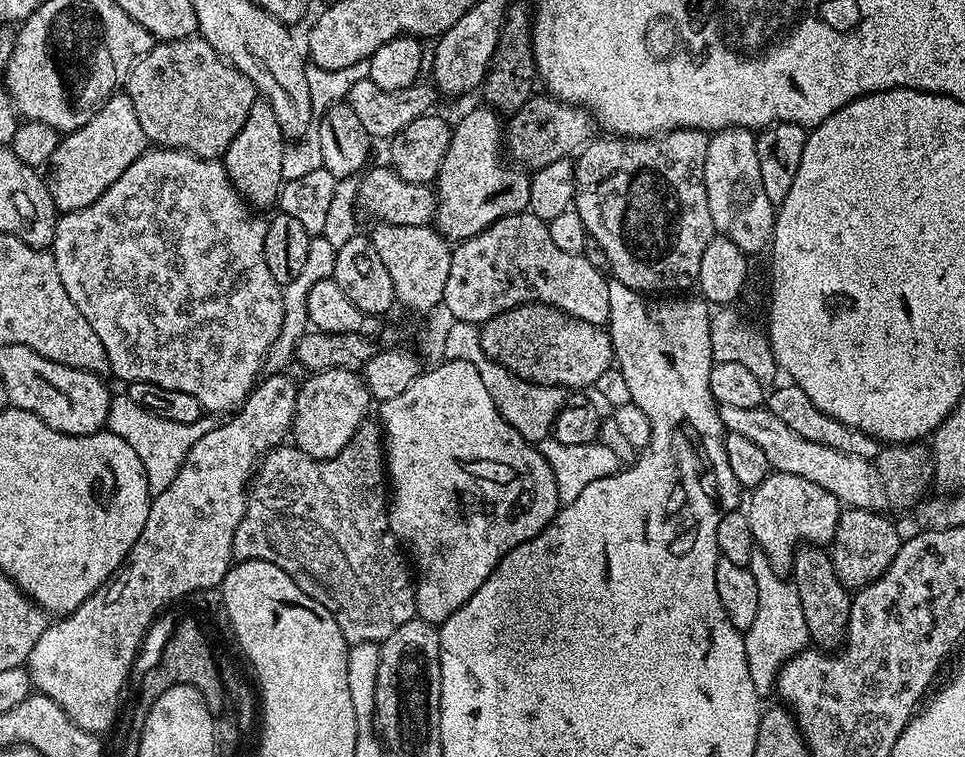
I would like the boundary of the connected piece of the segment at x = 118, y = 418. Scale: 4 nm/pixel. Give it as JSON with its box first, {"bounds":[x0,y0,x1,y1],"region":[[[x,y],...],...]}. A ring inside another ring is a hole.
{"bounds":[107,394,217,494],"region":[[[127,394],[113,395],[110,406],[108,407],[107,431],[114,433],[118,438],[130,442],[134,454],[142,458],[142,466],[146,466],[146,482],[148,491],[155,494],[166,490],[174,478],[178,478],[178,470],[186,462],[186,454],[210,430],[216,428],[217,421],[211,415],[204,414],[198,422],[170,422],[166,418],[158,418],[150,410],[138,406]]]}

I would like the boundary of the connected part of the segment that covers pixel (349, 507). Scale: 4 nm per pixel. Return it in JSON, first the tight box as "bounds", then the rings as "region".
{"bounds":[232,418,417,646],"region":[[[372,418],[364,419],[358,426],[358,430],[354,430],[354,438],[350,438],[350,442],[346,442],[346,446],[342,446],[342,450],[338,450],[338,454],[334,454],[334,458],[329,460],[310,458],[306,454],[302,454],[300,448],[285,442],[265,452],[259,461],[258,467],[250,480],[250,491],[246,496],[242,522],[238,522],[238,528],[234,530],[232,554],[237,561],[265,560],[274,566],[278,566],[278,570],[286,570],[286,574],[290,574],[290,578],[298,586],[298,590],[310,594],[310,598],[314,598],[314,602],[318,602],[322,606],[326,606],[326,610],[330,610],[334,622],[338,622],[338,630],[342,630],[344,639],[352,646],[356,646],[356,644],[379,645],[386,638],[390,638],[390,634],[394,634],[394,630],[398,630],[398,626],[402,626],[402,622],[417,619],[414,572],[409,561],[408,564],[404,561],[405,553],[402,551],[402,545],[388,525],[390,492],[386,487],[385,468],[386,453],[382,443],[382,428]]]}

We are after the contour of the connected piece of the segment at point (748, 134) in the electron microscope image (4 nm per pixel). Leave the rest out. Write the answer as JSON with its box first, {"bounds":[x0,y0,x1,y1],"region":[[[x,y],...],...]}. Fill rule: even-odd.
{"bounds":[704,128,777,254],"region":[[[724,128],[708,141],[704,181],[706,202],[710,202],[713,229],[730,238],[738,250],[746,254],[769,247],[772,228],[776,225],[777,209],[766,198],[762,187],[762,170],[758,166],[757,133],[751,128]]]}

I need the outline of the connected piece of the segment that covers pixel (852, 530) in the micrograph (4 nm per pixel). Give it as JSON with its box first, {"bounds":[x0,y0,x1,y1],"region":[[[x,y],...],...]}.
{"bounds":[830,507,902,590],"region":[[[845,507],[838,518],[838,530],[830,545],[832,565],[844,587],[859,590],[872,584],[894,562],[902,543],[902,535],[888,521],[887,515],[872,511],[871,507]]]}

